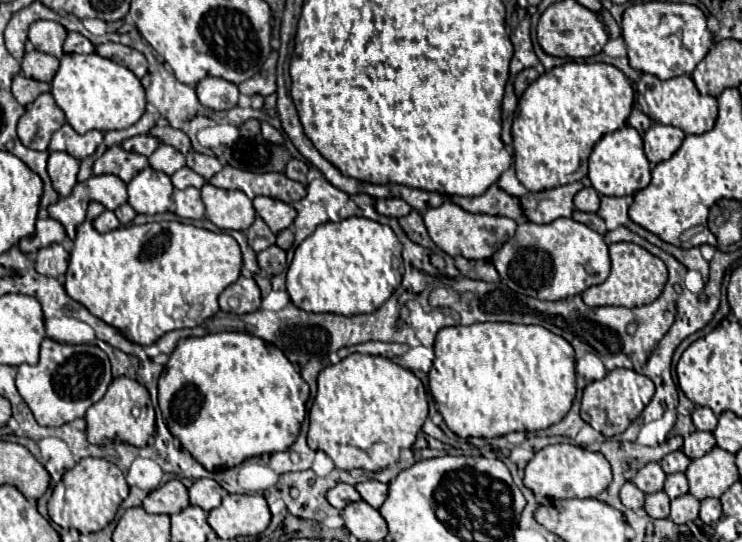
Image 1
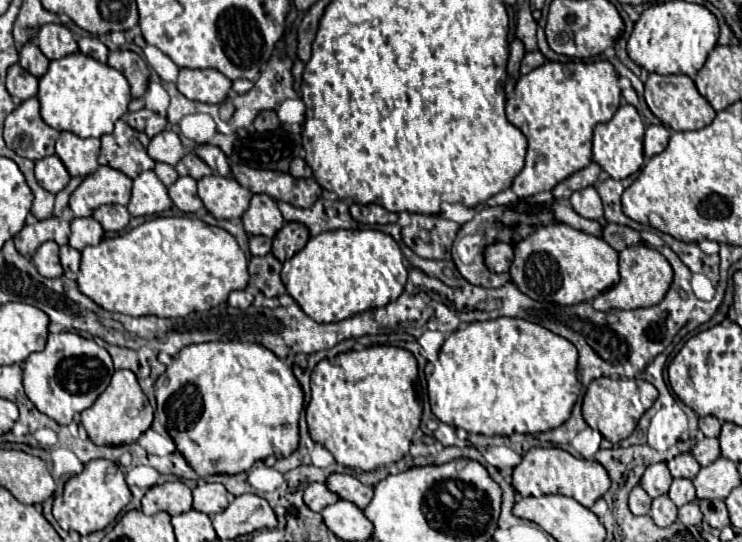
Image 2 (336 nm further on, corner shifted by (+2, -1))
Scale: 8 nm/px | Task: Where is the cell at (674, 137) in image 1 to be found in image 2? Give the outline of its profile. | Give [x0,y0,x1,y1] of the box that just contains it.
[644,124,670,158]

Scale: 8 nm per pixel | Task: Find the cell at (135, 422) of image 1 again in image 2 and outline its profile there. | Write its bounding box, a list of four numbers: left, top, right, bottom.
[82,370,152,446]

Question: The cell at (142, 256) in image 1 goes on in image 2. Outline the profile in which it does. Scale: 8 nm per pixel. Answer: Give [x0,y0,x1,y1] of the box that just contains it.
[76,216,248,318]

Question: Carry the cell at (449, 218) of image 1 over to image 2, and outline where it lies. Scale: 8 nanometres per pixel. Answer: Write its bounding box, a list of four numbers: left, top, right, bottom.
[484,240,514,272]

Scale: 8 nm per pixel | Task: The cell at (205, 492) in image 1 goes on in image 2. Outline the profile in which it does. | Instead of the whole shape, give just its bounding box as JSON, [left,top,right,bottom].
[192,482,228,516]

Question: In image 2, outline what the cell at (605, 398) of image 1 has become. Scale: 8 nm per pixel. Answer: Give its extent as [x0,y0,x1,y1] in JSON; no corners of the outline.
[582,378,658,444]

